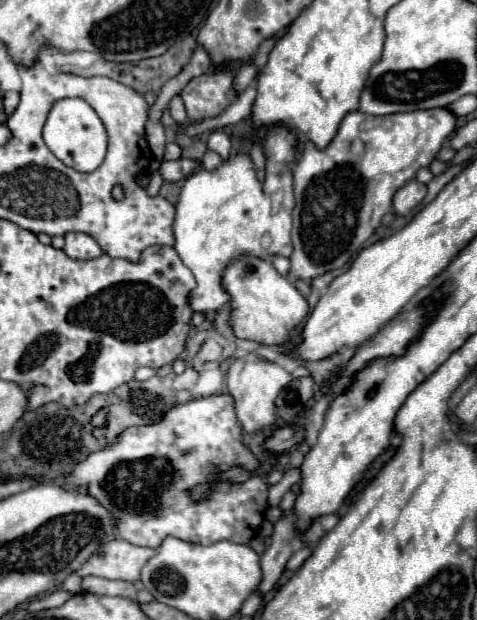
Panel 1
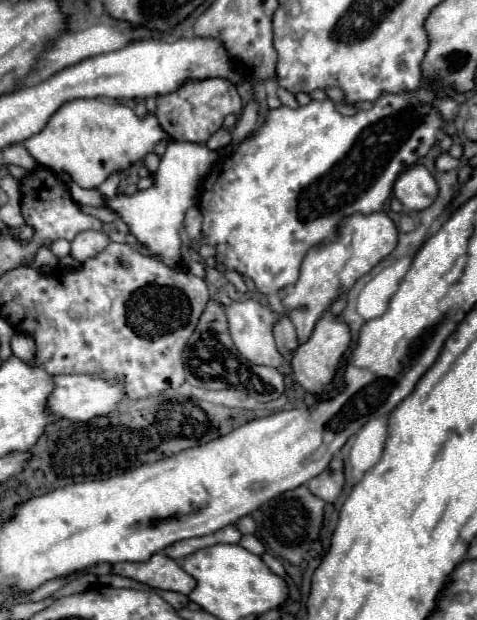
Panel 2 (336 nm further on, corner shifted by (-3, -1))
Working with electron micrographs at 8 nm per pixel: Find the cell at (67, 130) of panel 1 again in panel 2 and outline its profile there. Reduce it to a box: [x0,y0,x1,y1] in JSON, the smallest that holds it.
[23,99,173,189]

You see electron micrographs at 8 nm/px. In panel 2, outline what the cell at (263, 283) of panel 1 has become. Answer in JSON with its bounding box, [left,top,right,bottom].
[291,313,351,395]

